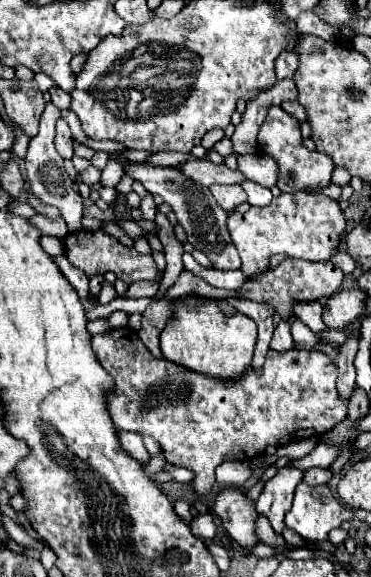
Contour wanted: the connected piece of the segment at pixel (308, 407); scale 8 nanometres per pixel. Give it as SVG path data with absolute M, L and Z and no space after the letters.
M110 329L102 335L92 335L90 339L92 351L98 363L108 371L114 379L112 393L106 395L108 413L120 431L134 431L154 437L166 459L174 465L186 467L194 473L192 485L200 499L208 499L214 487L214 469L224 461L252 461L262 455L268 445L284 447L308 437L320 437L334 429L340 421L348 417L348 401L340 397L336 389L338 369L334 361L322 351L308 351L300 347L292 347L288 351L268 351L266 363L262 369L246 369L246 373L238 379L220 379L204 373L196 373L188 367L176 365L168 359L156 359L140 341L134 329Z

